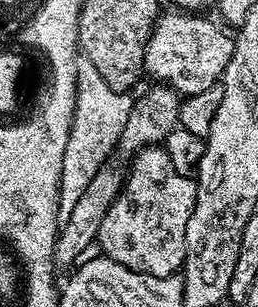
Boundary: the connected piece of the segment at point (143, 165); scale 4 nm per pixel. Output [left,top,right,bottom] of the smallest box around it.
[98,147,195,277]

